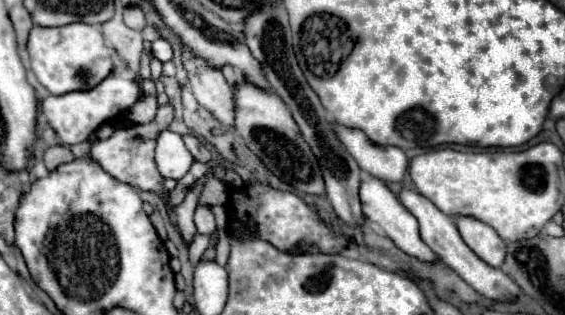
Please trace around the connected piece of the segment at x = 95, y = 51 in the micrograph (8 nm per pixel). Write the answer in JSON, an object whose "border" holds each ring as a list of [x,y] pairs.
{"border":[[[71,23],[63,27],[33,27],[27,39],[27,51],[37,81],[51,95],[93,89],[113,69],[113,57],[103,43],[99,27],[89,23]]]}

